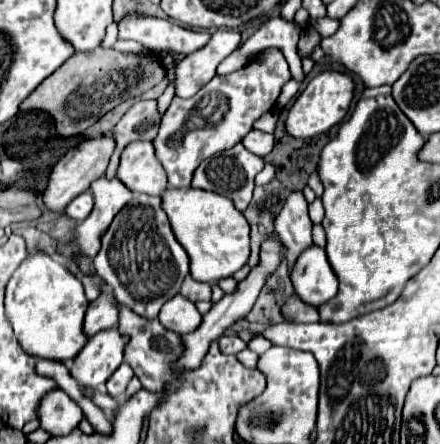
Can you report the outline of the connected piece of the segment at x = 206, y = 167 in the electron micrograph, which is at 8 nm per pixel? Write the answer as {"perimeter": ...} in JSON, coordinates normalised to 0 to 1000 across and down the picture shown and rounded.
{"perimeter":[[[536,324],[527,338],[509,338],[473,360],[464,360],[436,405],[436,423],[455,423],[455,428],[473,428],[473,432],[491,432],[505,437],[514,446],[523,446],[532,455],[532,464],[555,477],[559,464],[568,459],[573,446],[573,428],[577,428],[577,401],[582,392],[600,378],[600,360],[573,342],[564,342],[550,324]]]}

